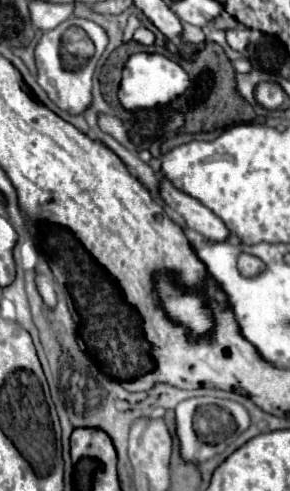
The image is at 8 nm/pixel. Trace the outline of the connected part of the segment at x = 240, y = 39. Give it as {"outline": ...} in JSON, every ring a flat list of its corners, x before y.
{"outline":[[239,24,237,28,227,30,225,34,227,34,227,44,229,44,233,50,245,52,245,48,247,48,247,44,249,44,249,30,247,30,247,28,243,28,243,26]]}

